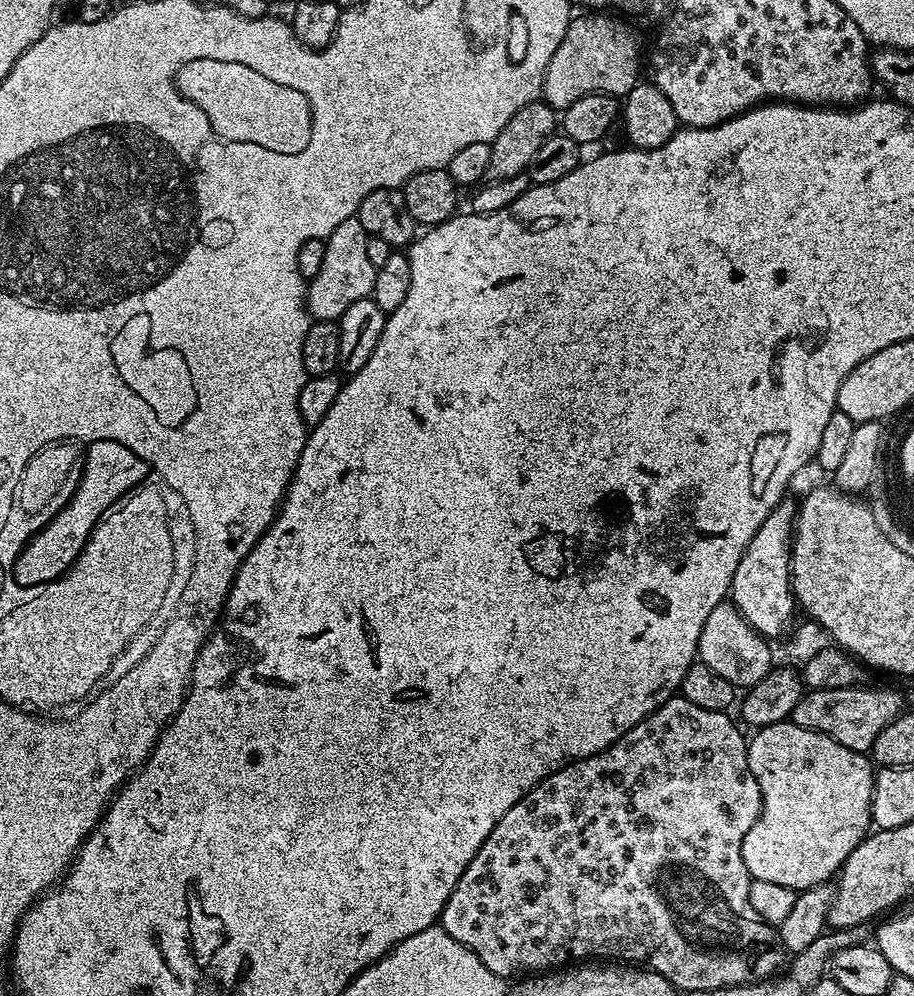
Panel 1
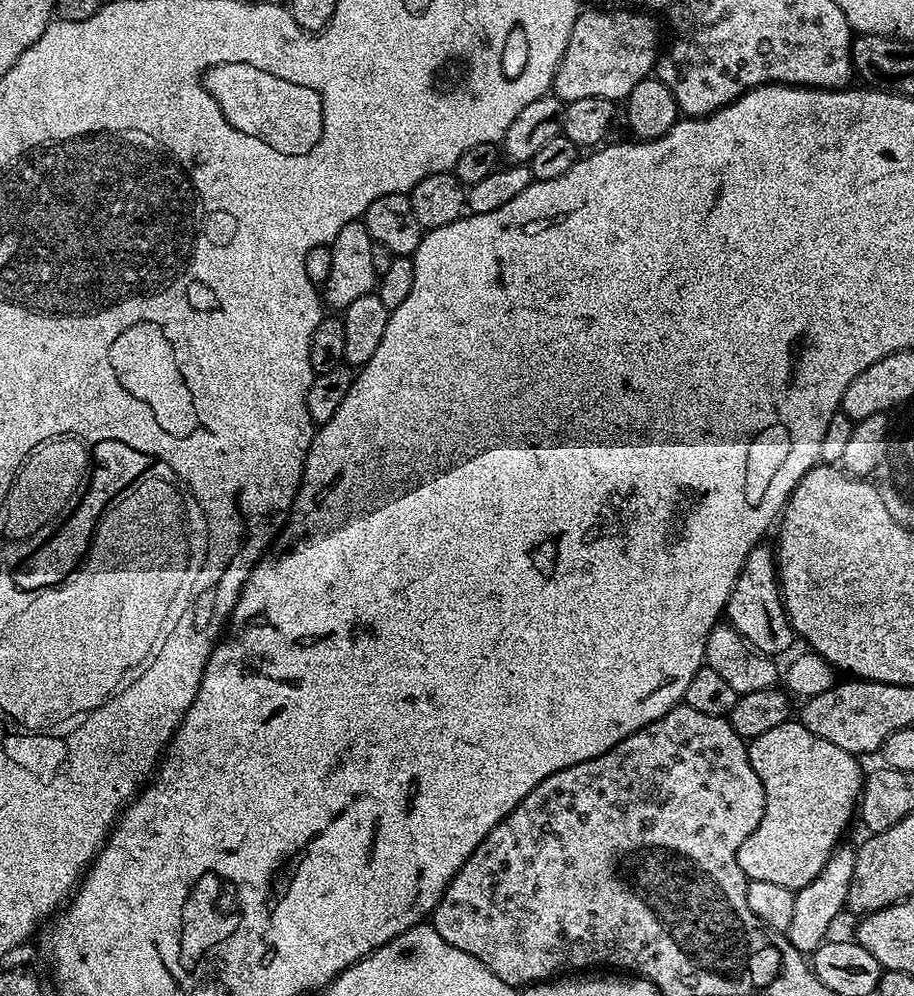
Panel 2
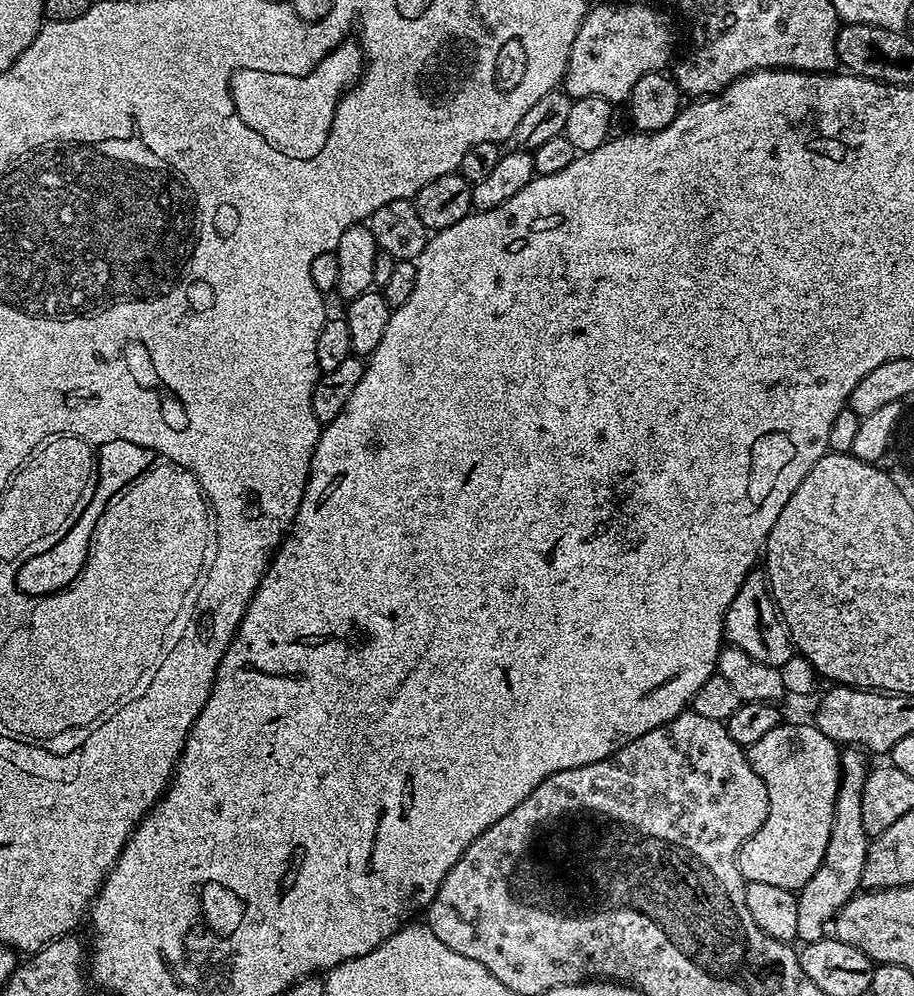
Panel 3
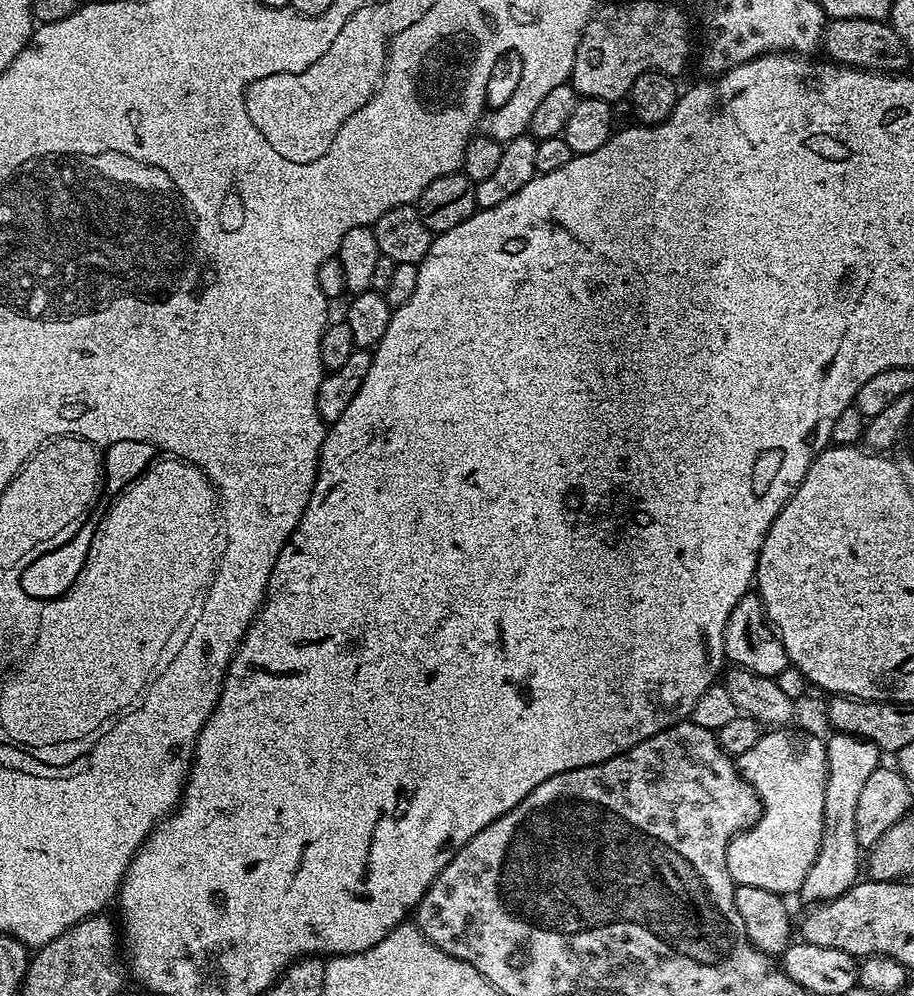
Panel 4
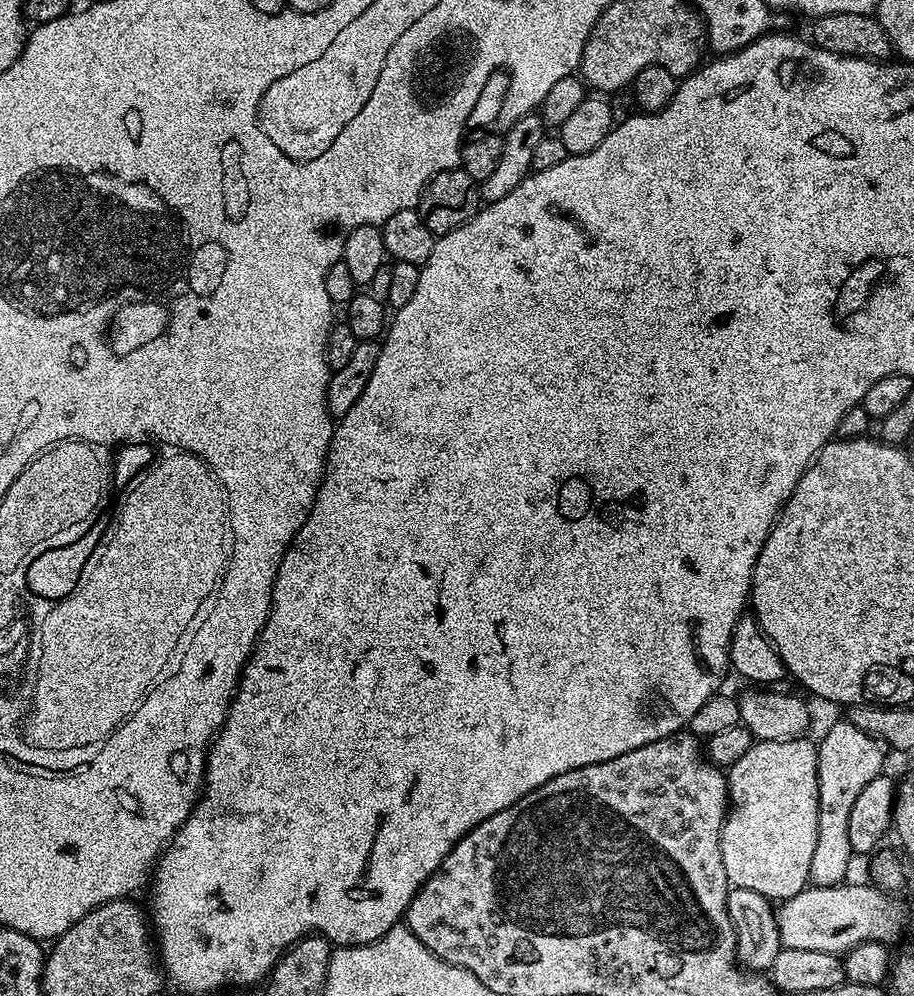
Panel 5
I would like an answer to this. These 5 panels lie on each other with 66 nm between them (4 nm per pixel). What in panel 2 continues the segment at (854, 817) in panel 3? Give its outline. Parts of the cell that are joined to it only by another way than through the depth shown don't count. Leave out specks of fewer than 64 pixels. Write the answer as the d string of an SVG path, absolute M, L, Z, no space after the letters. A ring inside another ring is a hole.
M837 847L832 857L822 866L820 876L814 878L804 888L796 892L794 898L794 915L790 917L790 926L786 930L788 940L798 951L811 954L818 950L818 946L829 939L832 923L845 911L850 894L850 882L854 876L856 865L856 848Z

